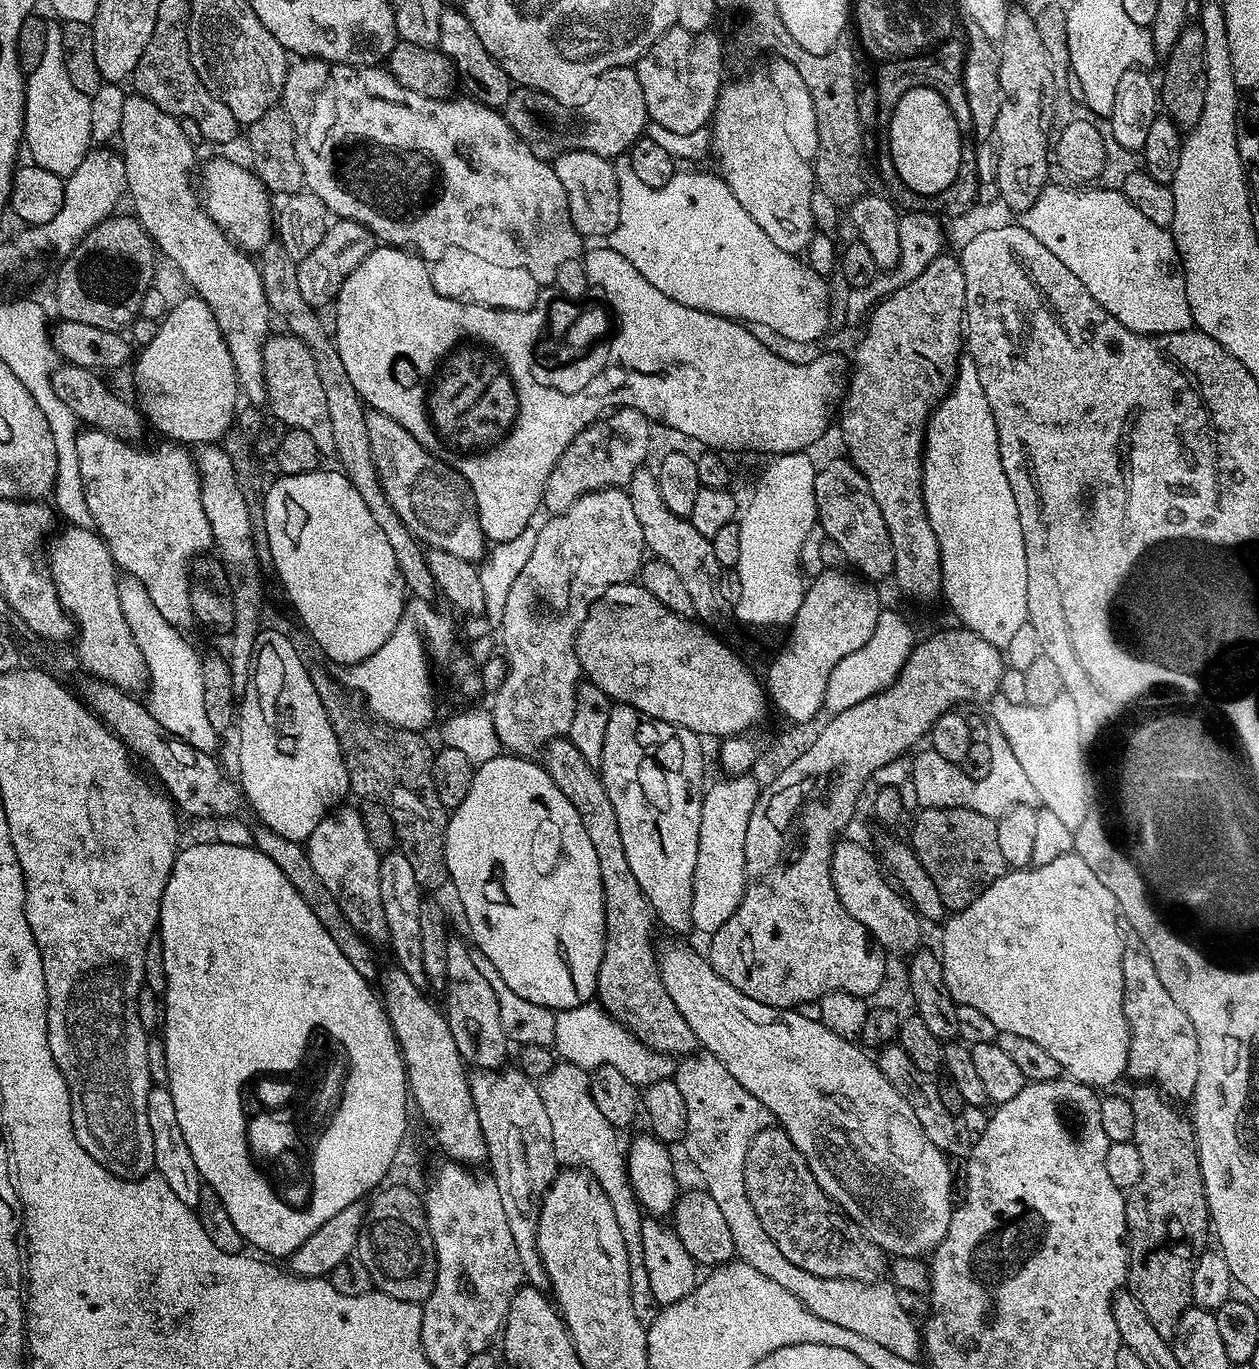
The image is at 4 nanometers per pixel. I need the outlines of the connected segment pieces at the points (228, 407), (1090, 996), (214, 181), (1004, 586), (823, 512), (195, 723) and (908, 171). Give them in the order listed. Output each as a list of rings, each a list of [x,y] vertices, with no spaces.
[[[188,295],[169,307],[155,325],[156,333],[149,338],[148,345],[141,352],[139,349],[134,360],[135,399],[145,421],[169,441],[180,446],[215,445],[223,441],[236,419],[236,371],[210,306],[199,296]]]
[[[1075,851],[1055,858],[1054,862],[1045,865],[1005,871],[1004,875],[998,877],[990,887],[982,890],[982,894],[978,894],[978,898],[974,898],[974,902],[970,902],[970,906],[953,911],[943,921],[942,927],[944,927],[944,933],[940,936],[938,955],[942,962],[942,974],[946,978],[946,986],[957,1004],[974,1006],[974,1010],[986,1014],[986,1018],[990,1018],[990,1022],[994,1022],[997,1032],[1009,1032],[1010,1034],[1019,1034],[1022,1038],[1030,1038],[1030,1042],[1042,1046],[1042,1050],[1046,1050],[1046,1054],[1058,1058],[1061,1069],[1071,1079],[1080,1084],[1087,1084],[1093,1090],[1108,1088],[1120,1075],[1123,1077],[1127,1073],[1130,1030],[1124,1013],[1122,920],[1118,915],[1114,894],[1110,894],[1110,890],[1106,890],[1106,886],[1102,886],[1102,882],[1098,882],[1098,874],[1094,874],[1094,870],[1090,870],[1090,866],[1086,866],[1084,859],[1077,856]]]
[[[212,160],[204,169],[199,169],[198,192],[212,221],[232,239],[236,247],[249,254],[259,254],[273,243],[274,200],[251,167],[244,165],[243,168],[232,160]]]
[[[971,358],[961,359],[960,363],[956,366],[956,381],[952,383],[951,388],[948,390],[948,395],[940,401],[940,404],[932,412],[932,417],[928,419],[928,430],[924,433],[924,501],[926,502],[926,514],[930,518],[930,526],[934,526],[934,534],[938,538],[938,546],[940,547],[940,557],[942,558],[942,596],[943,599],[948,599],[948,604],[952,607],[952,612],[957,616],[959,623],[963,627],[968,628],[974,634],[978,634],[978,638],[984,638],[986,642],[990,642],[995,648],[1004,649],[1010,642],[1015,632],[1020,627],[1028,623],[1028,603],[1026,602],[1026,546],[1022,542],[1022,522],[1018,522],[1018,502],[1014,502],[1014,490],[1010,490],[1010,482],[1006,478],[1006,470],[1002,470],[1002,454],[998,454],[998,426],[994,422],[994,414],[990,410],[990,402],[986,398],[986,390],[982,390],[982,378],[978,378],[978,370],[976,363]]]
[[[832,460],[825,468],[821,467],[817,471],[814,498],[818,523],[823,526],[825,537],[834,539],[842,546],[847,563],[869,581],[887,581],[894,566],[890,530],[886,530],[882,510],[878,510],[878,502],[874,502],[874,494],[870,494],[866,478],[853,466],[851,460]]]
[[[124,574],[117,579],[116,585],[118,598],[122,602],[122,614],[126,614],[126,626],[130,626],[130,634],[134,634],[134,642],[138,642],[138,650],[142,650],[142,658],[146,662],[146,703],[150,714],[154,714],[156,721],[166,726],[170,734],[182,738],[186,746],[215,753],[218,734],[210,724],[202,699],[201,654],[196,653],[195,646],[184,637],[181,629],[166,622],[158,606],[150,602],[150,594],[146,594],[142,582]]]
[[[914,88],[906,91],[902,94],[902,98],[898,99],[893,117],[890,118],[888,130],[890,157],[893,158],[894,168],[911,192],[915,192],[917,196],[933,196],[942,190],[946,190],[946,186],[950,186],[950,182],[954,182],[954,174],[958,174],[962,135],[955,124],[954,114],[950,106],[940,94],[926,88]]]

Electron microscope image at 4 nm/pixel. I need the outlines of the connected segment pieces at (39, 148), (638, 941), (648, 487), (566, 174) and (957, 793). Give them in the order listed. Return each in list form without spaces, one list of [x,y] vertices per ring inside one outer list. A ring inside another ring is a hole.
[[[52,22],[46,30],[46,50],[43,51],[42,62],[34,72],[26,76],[24,85],[24,139],[26,152],[29,152],[31,163],[42,166],[42,170],[50,170],[50,174],[58,174],[67,178],[74,174],[93,147],[92,101],[82,90],[77,90],[70,83],[70,74],[66,70],[66,62],[62,54],[62,34],[60,24]]]
[[[566,738],[559,740],[551,740],[548,747],[542,753],[542,763],[544,769],[550,774],[550,778],[554,778],[554,786],[558,786],[558,790],[562,790],[562,794],[566,794],[566,798],[570,798],[570,806],[574,806],[574,810],[578,810],[578,818],[582,818],[582,826],[586,829],[586,835],[589,836],[590,842],[594,845],[594,851],[598,857],[598,871],[602,873],[602,894],[604,895],[604,913],[606,914],[606,934],[604,935],[604,953],[602,954],[602,966],[598,970],[598,982],[596,983],[596,996],[601,1008],[605,1008],[611,1016],[622,1026],[629,1028],[632,1033],[638,1037],[646,1046],[650,1046],[655,1052],[660,1052],[669,1058],[683,1058],[691,1056],[697,1051],[698,1045],[694,1030],[690,1030],[690,1026],[686,1026],[686,1018],[682,1018],[682,1014],[678,1014],[678,1006],[674,1006],[674,998],[670,998],[670,994],[666,994],[666,986],[662,984],[660,977],[660,967],[656,961],[658,951],[657,945],[652,945],[652,924],[654,928],[654,913],[650,902],[646,898],[646,894],[642,894],[642,886],[638,886],[638,878],[634,878],[634,870],[630,870],[630,861],[626,858],[626,849],[622,846],[622,834],[618,834],[618,817],[614,815],[614,806],[610,806],[610,794],[606,794],[606,786],[600,778],[599,771],[590,766],[590,762],[586,762],[586,758],[582,758],[582,754],[578,754],[578,749],[574,747]]]
[[[641,470],[634,473],[626,485],[626,491],[634,506],[638,523],[642,526],[645,549],[655,559],[666,562],[666,566],[670,566],[681,576],[690,598],[694,598],[695,619],[717,633],[724,634],[724,631],[734,624],[734,608],[721,597],[721,591],[718,590],[722,567],[714,556],[711,539],[698,534],[691,520],[674,514],[674,510],[666,506],[662,493],[658,491],[655,471]]]
[[[570,150],[551,161],[551,166],[558,174],[558,182],[562,182],[562,190],[566,190],[570,218],[581,236],[611,237],[618,226],[620,205],[615,163],[607,156],[590,154],[586,150]]]
[[[992,730],[988,736],[988,744],[986,743],[986,755],[989,759],[986,778],[970,778],[961,765],[951,764],[937,752],[919,752],[915,753],[916,773],[912,776],[912,792],[916,795],[920,808],[965,808],[999,818],[1018,804],[1040,804],[1038,790],[1034,790],[1030,778],[1026,778],[1026,773],[1022,771],[1022,762],[1018,762],[1014,750],[1010,750],[1010,742],[1006,742],[999,731]]]

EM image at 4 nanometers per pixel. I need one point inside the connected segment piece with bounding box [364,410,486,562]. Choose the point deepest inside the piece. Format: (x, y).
(434, 501)

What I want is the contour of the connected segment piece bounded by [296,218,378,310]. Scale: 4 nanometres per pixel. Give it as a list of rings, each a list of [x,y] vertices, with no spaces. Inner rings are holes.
[[[333,219],[326,234],[322,234],[322,242],[318,242],[318,246],[314,246],[314,250],[310,250],[310,254],[297,263],[298,287],[302,298],[306,298],[314,309],[324,310],[327,304],[329,307],[335,301],[338,290],[342,290],[342,282],[354,274],[358,262],[362,262],[362,258],[366,258],[366,254],[370,254],[377,244],[376,237],[366,226],[353,220]]]

